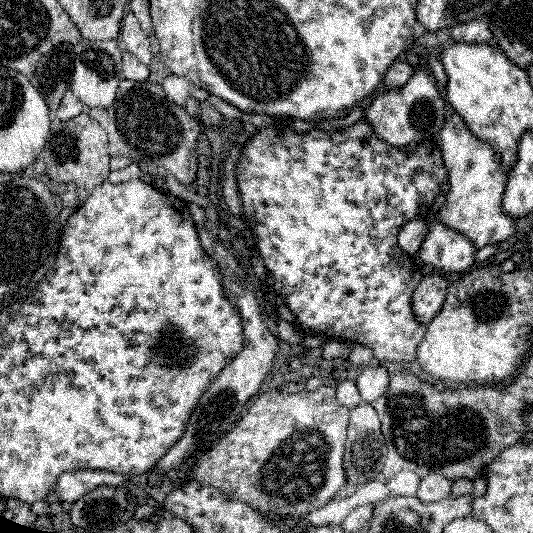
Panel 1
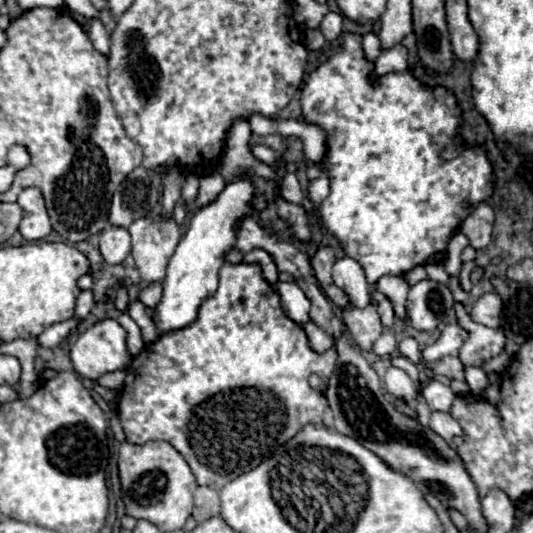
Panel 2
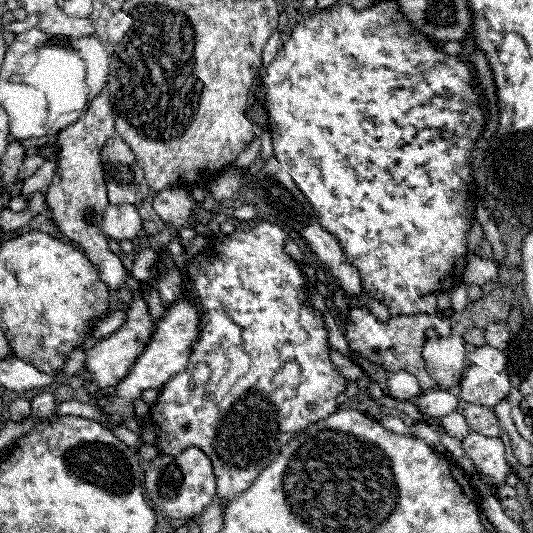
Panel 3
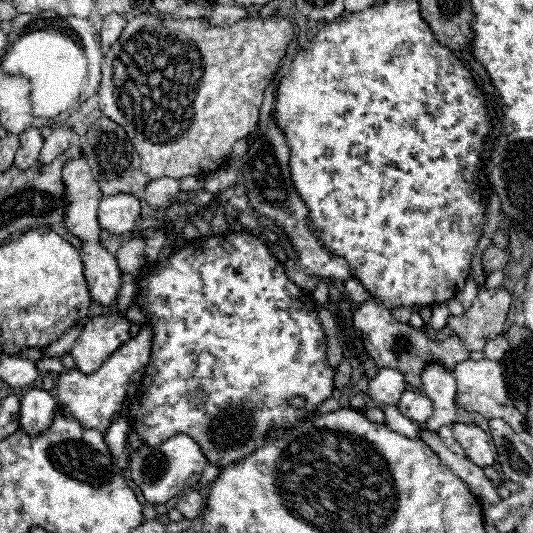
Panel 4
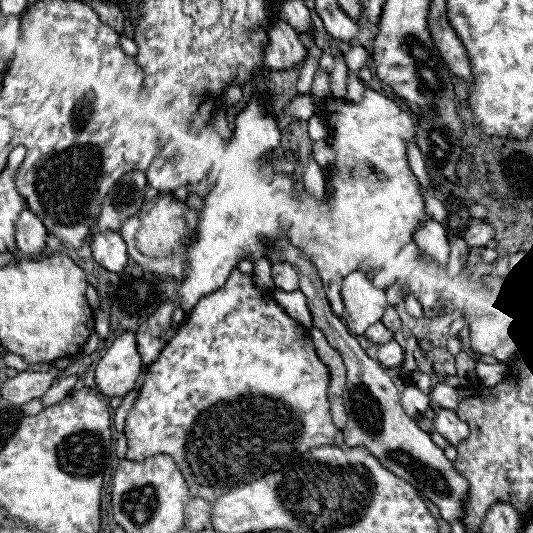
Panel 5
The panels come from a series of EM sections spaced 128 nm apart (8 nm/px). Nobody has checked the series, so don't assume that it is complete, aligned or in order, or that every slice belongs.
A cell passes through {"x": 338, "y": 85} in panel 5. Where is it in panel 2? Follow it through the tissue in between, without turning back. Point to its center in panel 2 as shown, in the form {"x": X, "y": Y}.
{"x": 371, "y": 42}

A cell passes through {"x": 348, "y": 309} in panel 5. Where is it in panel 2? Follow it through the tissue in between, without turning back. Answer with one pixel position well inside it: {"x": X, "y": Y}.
{"x": 348, "y": 276}

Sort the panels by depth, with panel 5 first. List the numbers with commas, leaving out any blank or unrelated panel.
5, 2, 3, 4, 1

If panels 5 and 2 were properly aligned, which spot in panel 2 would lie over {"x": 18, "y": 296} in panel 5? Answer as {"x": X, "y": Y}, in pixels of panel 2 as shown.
{"x": 7, "y": 279}

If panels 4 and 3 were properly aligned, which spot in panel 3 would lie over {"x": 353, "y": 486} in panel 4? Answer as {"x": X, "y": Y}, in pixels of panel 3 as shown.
{"x": 358, "y": 480}

